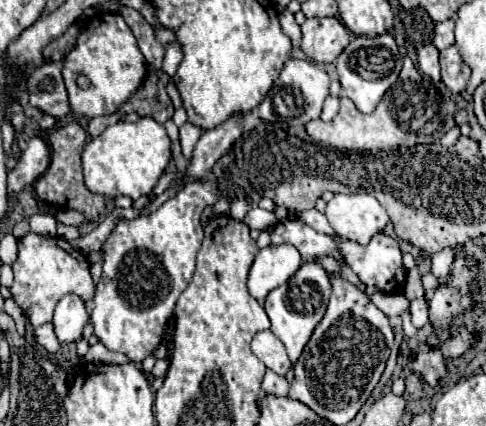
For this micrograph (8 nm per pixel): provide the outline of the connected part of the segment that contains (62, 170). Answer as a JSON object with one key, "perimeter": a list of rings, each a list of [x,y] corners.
{"perimeter":[[[70,121],[66,123],[64,127],[58,127],[58,129],[52,129],[44,135],[44,139],[48,141],[50,145],[50,165],[46,169],[46,173],[42,177],[36,179],[34,183],[34,191],[36,195],[46,201],[46,203],[52,203],[52,205],[58,205],[60,209],[74,209],[74,211],[80,211],[84,213],[86,221],[90,223],[96,223],[100,219],[100,215],[104,215],[106,211],[106,201],[102,195],[94,195],[86,189],[84,185],[84,179],[82,179],[82,167],[80,167],[80,153],[84,149],[84,143],[86,143],[86,133],[84,129],[76,123],[76,121]]]}

